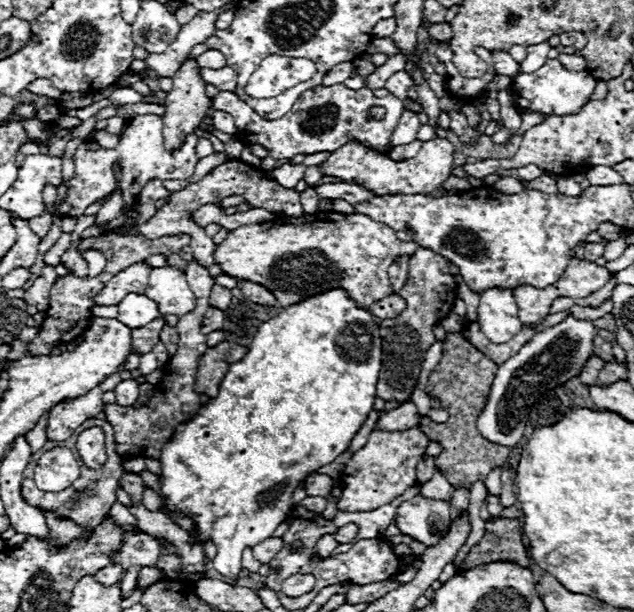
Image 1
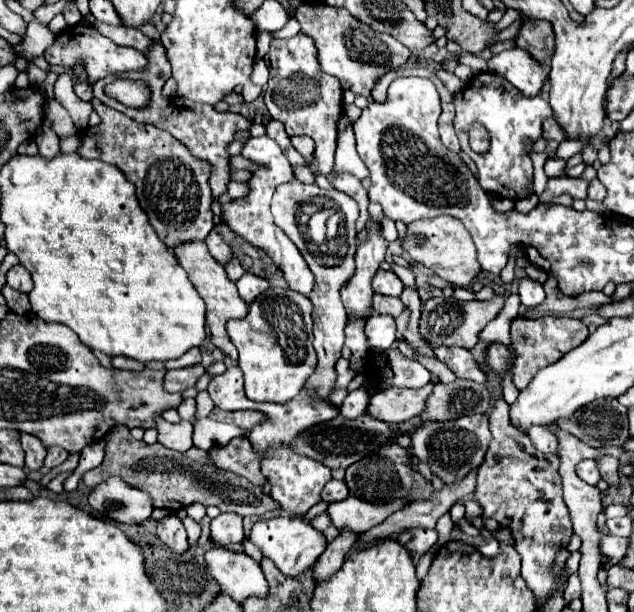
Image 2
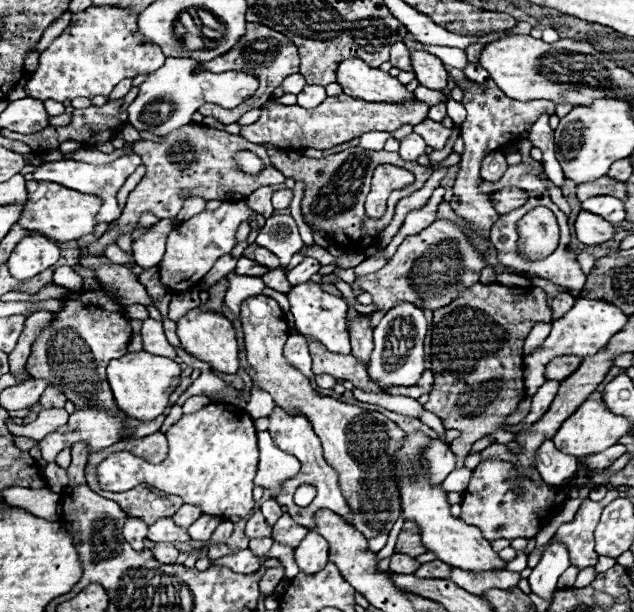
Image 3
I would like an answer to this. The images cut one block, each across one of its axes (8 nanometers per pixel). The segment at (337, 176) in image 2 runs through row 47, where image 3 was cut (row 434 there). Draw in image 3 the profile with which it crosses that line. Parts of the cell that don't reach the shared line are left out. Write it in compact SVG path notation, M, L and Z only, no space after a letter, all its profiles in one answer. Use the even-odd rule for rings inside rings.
M276 406L276 410L270 414L270 428L268 428L268 432L270 432L270 436L272 436L272 440L274 440L274 444L276 444L278 448L282 448L284 452L290 452L292 456L296 456L296 458L302 462L300 474L298 474L296 478L292 478L292 480L286 480L286 484L282 484L282 490L280 490L280 494L278 494L278 498L276 498L282 506L288 506L288 514L292 516L292 520L294 520L296 524L300 524L300 526L312 528L312 526L314 526L314 512L320 510L320 508L328 508L328 510L340 514L344 520L350 522L350 520L352 520L352 514L350 514L350 506L348 506L346 498L342 496L342 492L340 492L340 488L338 488L338 474L326 464L326 460L324 460L324 456L322 456L320 440L318 440L318 436L314 434L310 422L308 422L304 416L300 416L300 414L298 414L298 416L292 416L292 414L288 414L288 412L284 412L282 408ZM304 482L314 484L318 496L314 498L314 502L312 502L310 506L300 508L300 506L294 504L294 498L292 498L292 496L294 496L296 488L298 488L300 484L304 484Z

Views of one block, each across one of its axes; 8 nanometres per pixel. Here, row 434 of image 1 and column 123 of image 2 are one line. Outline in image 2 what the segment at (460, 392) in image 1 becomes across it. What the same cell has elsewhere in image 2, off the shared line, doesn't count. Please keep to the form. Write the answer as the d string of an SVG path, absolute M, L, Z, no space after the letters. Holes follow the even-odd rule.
M116 426L106 436L106 456L104 462L82 476L82 482L88 488L96 488L110 476L120 476L130 486L150 494L156 508L180 510L194 502L204 506L216 506L220 512L234 512L238 516L262 516L270 510L276 510L278 504L262 490L242 476L236 476L226 470L218 470L210 464L208 454L192 446L186 454L170 450L162 444L146 444L144 440L134 440L126 426Z

